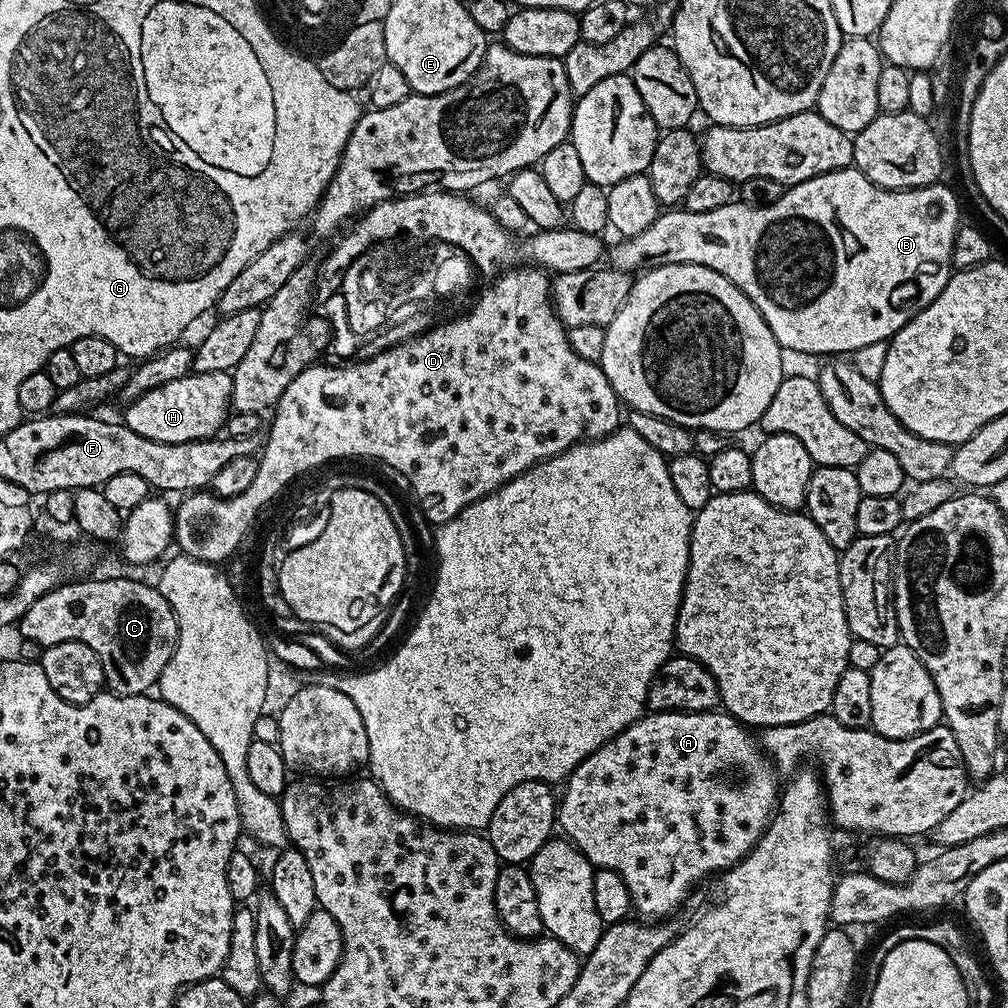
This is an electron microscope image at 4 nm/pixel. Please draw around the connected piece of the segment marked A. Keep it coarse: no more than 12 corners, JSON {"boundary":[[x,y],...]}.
{"boundary":[[727,710],[652,712],[568,776],[558,828],[668,918],[782,791]]}

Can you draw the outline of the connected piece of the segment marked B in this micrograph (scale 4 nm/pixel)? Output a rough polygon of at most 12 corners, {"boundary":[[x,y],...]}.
{"boundary":[[855,167],[661,211],[611,267],[706,266],[781,349],[891,340],[944,289],[959,198]]}

